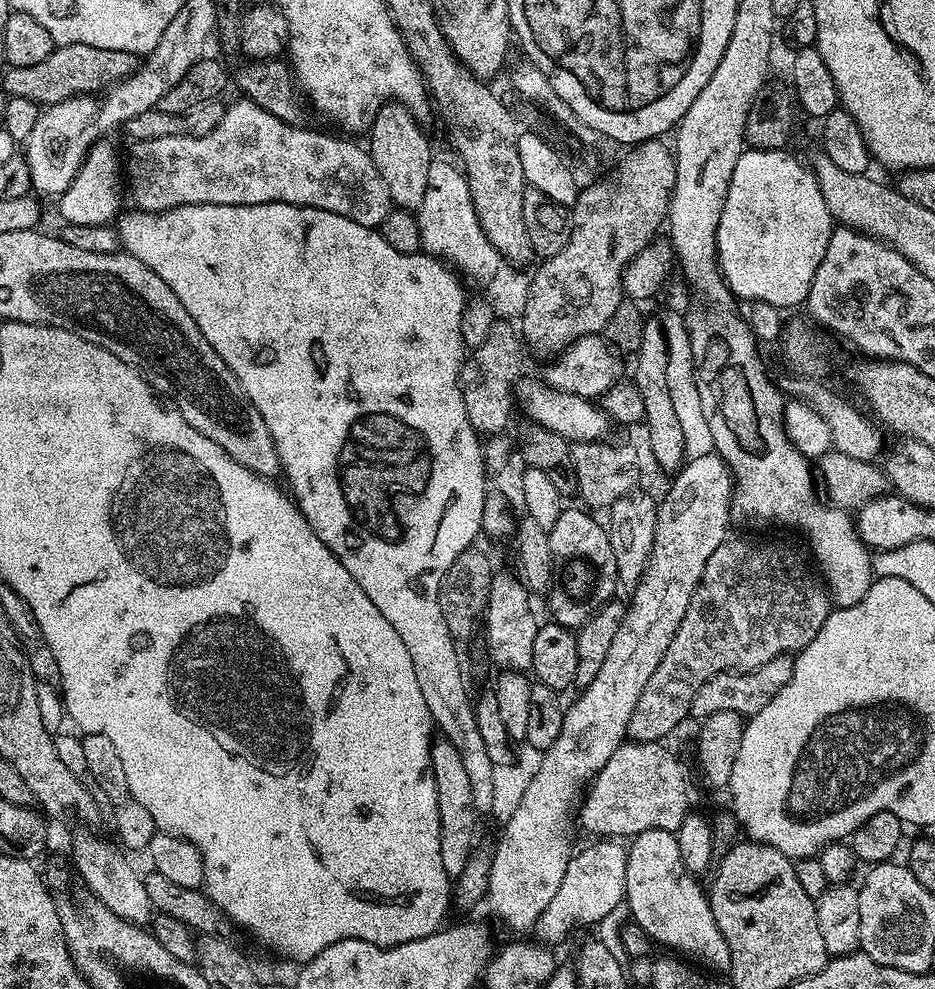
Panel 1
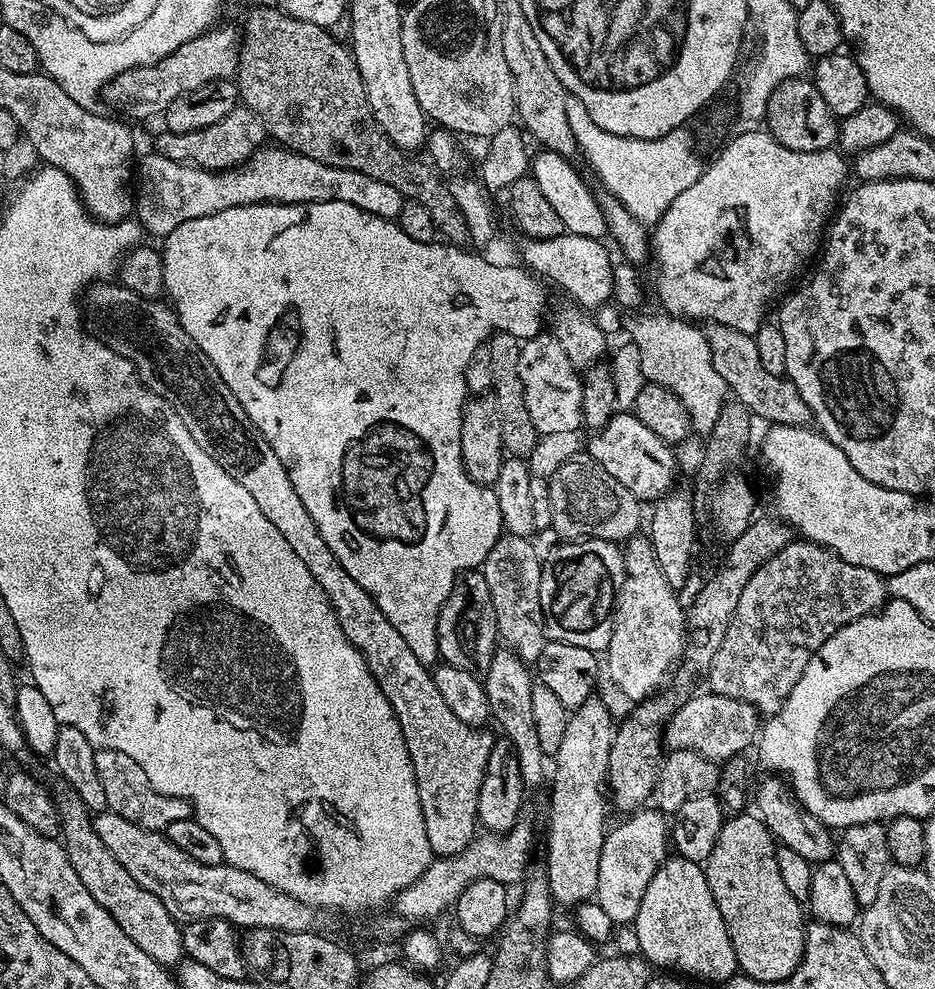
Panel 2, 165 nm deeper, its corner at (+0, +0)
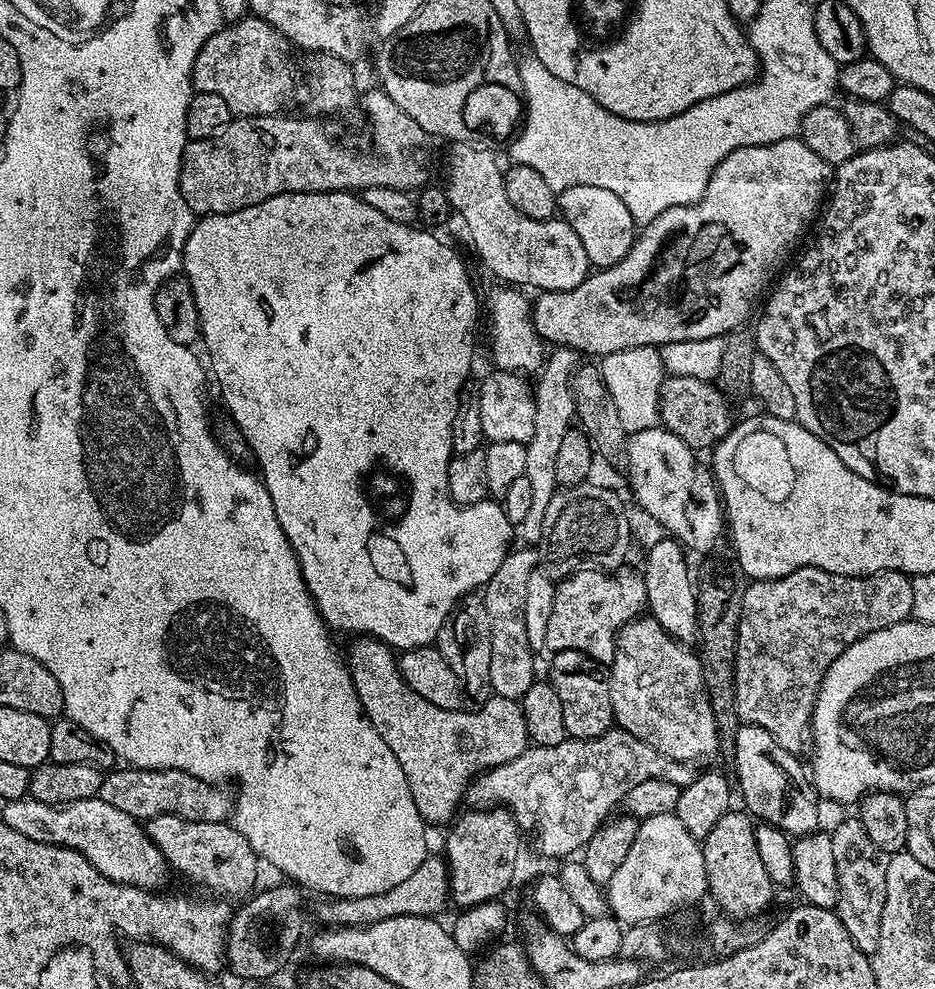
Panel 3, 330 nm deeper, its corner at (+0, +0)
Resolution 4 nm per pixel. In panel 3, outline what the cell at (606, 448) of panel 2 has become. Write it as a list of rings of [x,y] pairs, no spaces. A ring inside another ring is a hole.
[[[657,426],[654,428],[646,430],[638,430],[637,432],[631,433],[627,437],[627,448],[624,450],[623,463],[626,465],[628,463],[628,484],[632,487],[632,496],[634,499],[640,503],[640,508],[648,516],[653,516],[662,527],[665,528],[664,532],[667,533],[669,537],[675,537],[676,540],[684,546],[689,553],[693,552],[708,552],[716,543],[720,540],[720,531],[724,532],[726,528],[726,517],[722,511],[722,501],[720,498],[719,491],[716,487],[715,479],[707,467],[704,468],[702,465],[696,461],[697,453],[690,447],[686,442],[682,442],[682,438],[670,434],[662,426]]]

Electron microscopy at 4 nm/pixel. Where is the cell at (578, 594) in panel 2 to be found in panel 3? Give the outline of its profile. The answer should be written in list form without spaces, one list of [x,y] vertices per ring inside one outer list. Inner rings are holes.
[[[621,566],[615,570],[595,570],[596,572],[576,572],[564,581],[556,584],[554,594],[554,610],[550,610],[550,623],[546,626],[544,648],[553,652],[562,650],[578,650],[598,663],[611,665],[616,649],[616,635],[631,620],[637,619],[647,609],[646,582],[639,571],[631,572],[628,566]]]

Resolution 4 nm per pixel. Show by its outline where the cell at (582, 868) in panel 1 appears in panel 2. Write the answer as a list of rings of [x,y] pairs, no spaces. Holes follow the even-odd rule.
[[[645,806],[621,820],[624,821],[604,837],[594,900],[610,916],[613,925],[628,926],[636,919],[650,878],[670,855],[670,828],[665,813],[652,806]]]

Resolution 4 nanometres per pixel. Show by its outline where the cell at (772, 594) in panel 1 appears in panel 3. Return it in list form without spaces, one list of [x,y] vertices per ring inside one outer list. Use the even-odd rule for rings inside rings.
[[[799,568],[777,580],[758,580],[744,589],[740,625],[736,631],[734,694],[741,721],[762,726],[787,752],[803,753],[812,727],[812,708],[824,675],[834,658],[858,638],[912,616],[914,586],[907,572],[875,572],[873,576],[830,574],[821,568]]]

